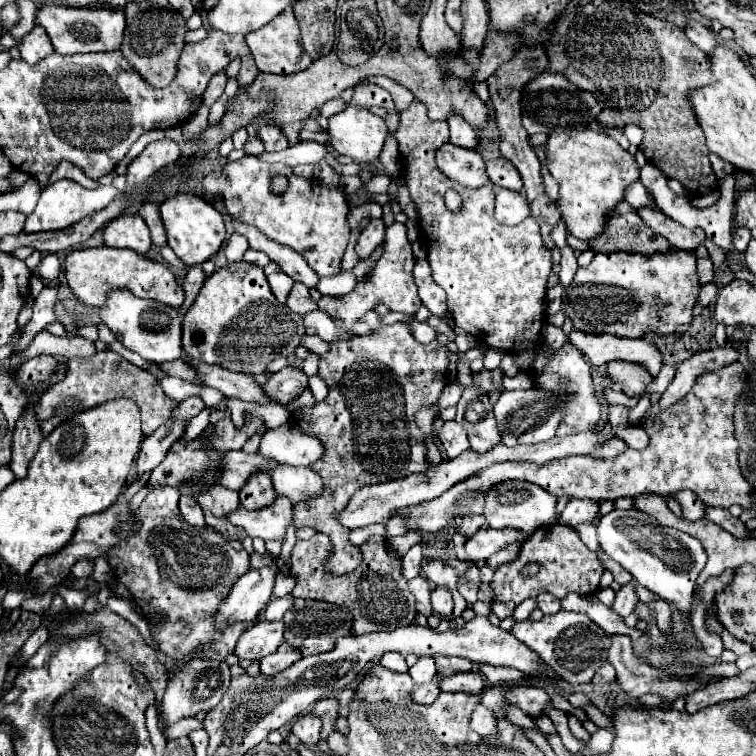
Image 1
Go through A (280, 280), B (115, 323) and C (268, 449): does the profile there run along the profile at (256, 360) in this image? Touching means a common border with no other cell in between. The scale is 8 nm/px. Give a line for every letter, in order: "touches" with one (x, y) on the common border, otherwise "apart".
A: touches (271, 289)
B: touches (181, 334)
C: apart

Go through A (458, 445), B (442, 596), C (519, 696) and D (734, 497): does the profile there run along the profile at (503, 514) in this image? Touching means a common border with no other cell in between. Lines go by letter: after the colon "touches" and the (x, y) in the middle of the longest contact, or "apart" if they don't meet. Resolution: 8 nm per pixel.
A: apart
B: apart
C: apart
D: touches (517, 480)

